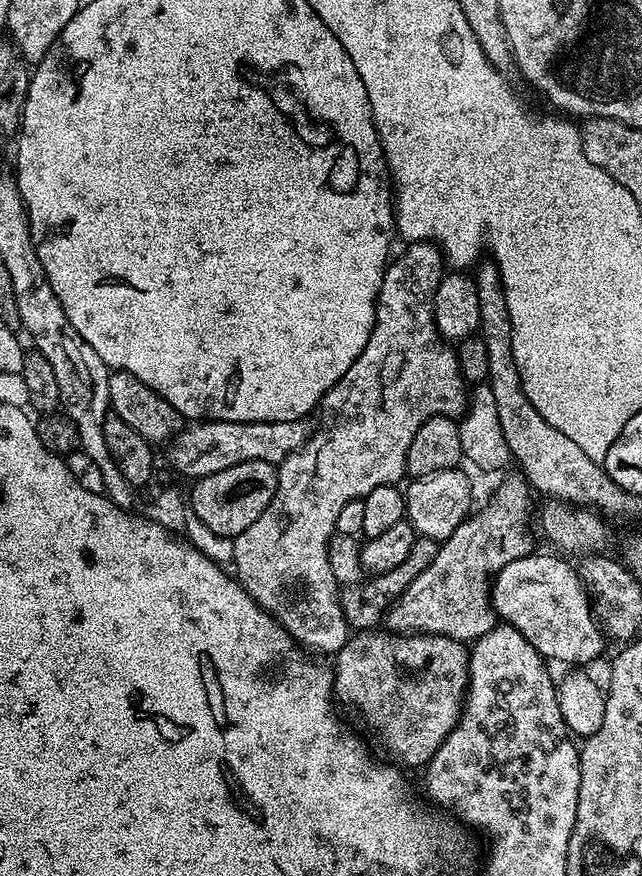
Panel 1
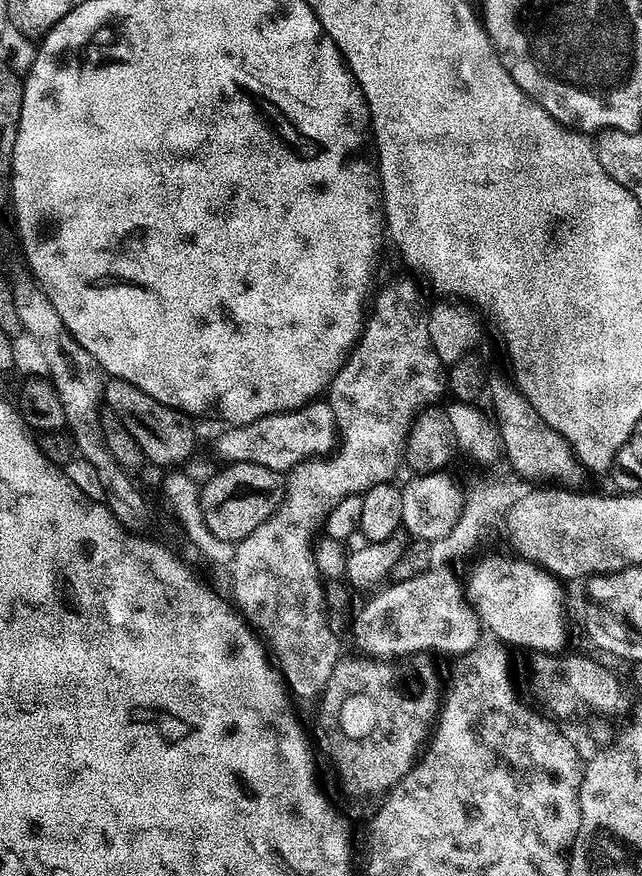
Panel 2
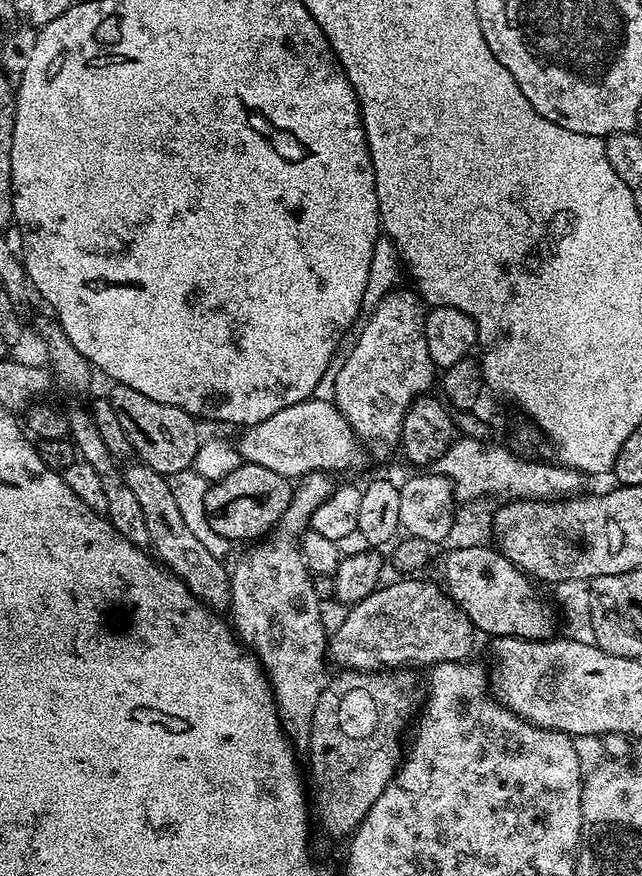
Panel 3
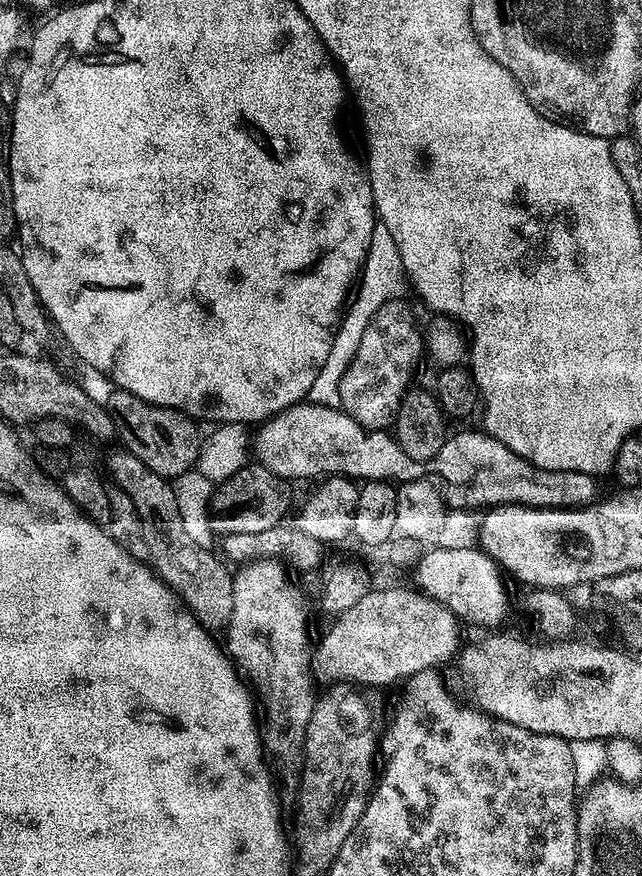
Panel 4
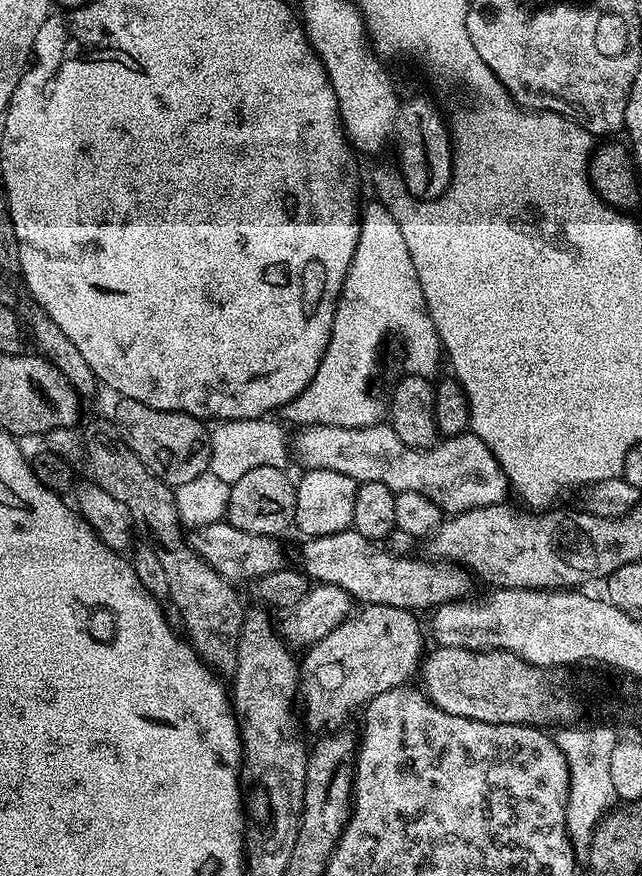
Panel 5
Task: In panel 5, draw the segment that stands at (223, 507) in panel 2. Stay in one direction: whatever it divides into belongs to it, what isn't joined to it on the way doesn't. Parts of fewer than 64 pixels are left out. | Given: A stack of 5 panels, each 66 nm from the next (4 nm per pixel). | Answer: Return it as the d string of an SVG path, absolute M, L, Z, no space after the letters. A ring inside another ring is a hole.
M258 466L231 484L226 519L238 530L259 536L283 537L283 532L296 523L296 486L284 468Z

